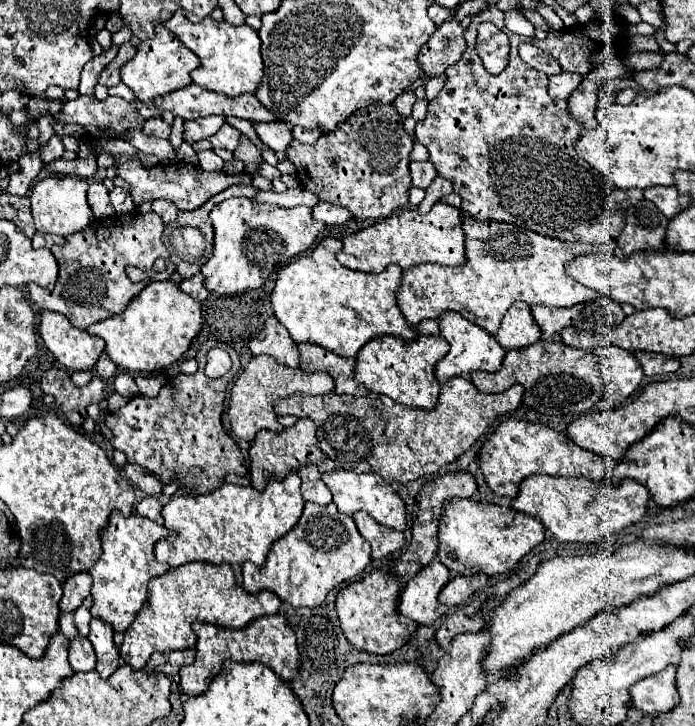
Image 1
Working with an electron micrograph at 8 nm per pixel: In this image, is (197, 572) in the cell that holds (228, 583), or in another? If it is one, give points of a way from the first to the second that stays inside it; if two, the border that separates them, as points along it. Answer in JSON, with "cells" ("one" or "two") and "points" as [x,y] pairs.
{"cells":"one","points":[[212,576]]}

